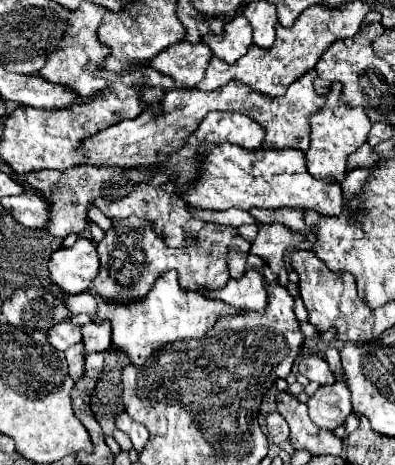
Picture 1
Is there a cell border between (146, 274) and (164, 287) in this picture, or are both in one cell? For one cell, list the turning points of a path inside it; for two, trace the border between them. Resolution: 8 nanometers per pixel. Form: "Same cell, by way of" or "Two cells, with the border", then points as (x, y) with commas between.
Two cells, with the border (96, 298), (123, 304), (142, 300), (150, 292), (158, 277), (171, 270), (177, 271), (182, 287), (190, 291), (202, 292)

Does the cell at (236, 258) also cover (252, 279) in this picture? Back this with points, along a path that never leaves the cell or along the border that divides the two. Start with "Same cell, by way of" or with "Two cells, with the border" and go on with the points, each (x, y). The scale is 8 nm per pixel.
Two cells, with the border (231, 278), (239, 279), (240, 277), (242, 277), (242, 275), (244, 275), (245, 270), (247, 270), (247, 268)

